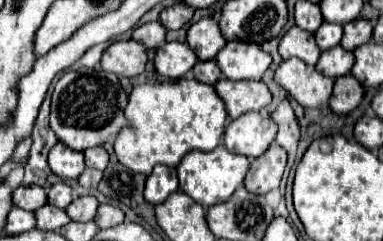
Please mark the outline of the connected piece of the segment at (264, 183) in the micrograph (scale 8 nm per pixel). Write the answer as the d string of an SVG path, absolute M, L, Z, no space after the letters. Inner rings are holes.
M272 143L264 155L252 161L252 167L248 169L248 175L244 179L244 187L248 187L248 191L256 195L266 195L268 191L280 185L284 167L286 167L284 149L278 143Z

